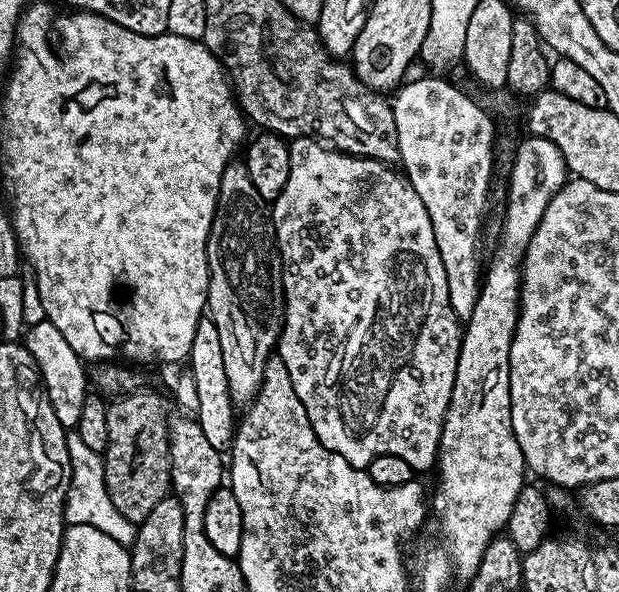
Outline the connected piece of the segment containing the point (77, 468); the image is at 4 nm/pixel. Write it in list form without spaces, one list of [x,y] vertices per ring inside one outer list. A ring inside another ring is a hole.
[[[75,429],[66,430],[67,453],[71,457],[71,481],[65,494],[65,522],[75,525],[95,525],[95,529],[103,529],[107,537],[115,537],[123,546],[132,548],[133,538],[137,536],[137,527],[115,509],[111,502],[111,493],[107,493],[105,480],[105,461],[102,452],[90,449],[79,437]]]

